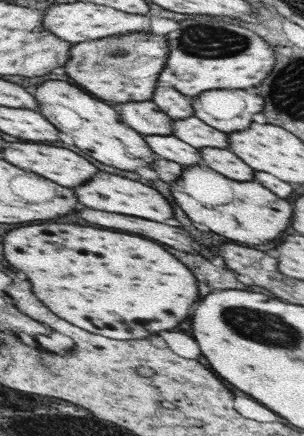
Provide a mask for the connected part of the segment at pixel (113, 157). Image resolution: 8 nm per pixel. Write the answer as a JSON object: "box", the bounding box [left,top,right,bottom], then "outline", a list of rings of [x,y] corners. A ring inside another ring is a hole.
{"box":[34,81,161,171],"outline":[[[46,81],[38,85],[34,93],[36,97],[40,97],[40,113],[44,113],[44,117],[48,117],[52,125],[60,125],[60,131],[70,135],[74,145],[96,161],[116,169],[134,171],[138,167],[150,167],[153,165],[152,161],[161,158],[146,145],[140,133],[120,121],[120,115],[110,105],[90,97],[82,89],[66,81]]]}

